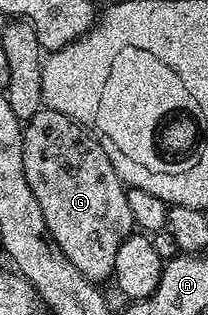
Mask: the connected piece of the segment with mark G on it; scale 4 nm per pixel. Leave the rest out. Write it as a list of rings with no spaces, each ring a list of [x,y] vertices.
[[[44,109],[26,120],[21,158],[25,160],[25,181],[29,181],[33,197],[37,197],[37,205],[41,205],[41,213],[45,213],[45,225],[49,225],[49,233],[53,233],[53,241],[61,245],[61,253],[65,253],[91,283],[106,284],[115,274],[117,251],[136,230],[136,225],[129,209],[128,188],[117,169],[113,169],[113,161],[109,161],[105,149],[101,149],[92,132],[65,113]]]

